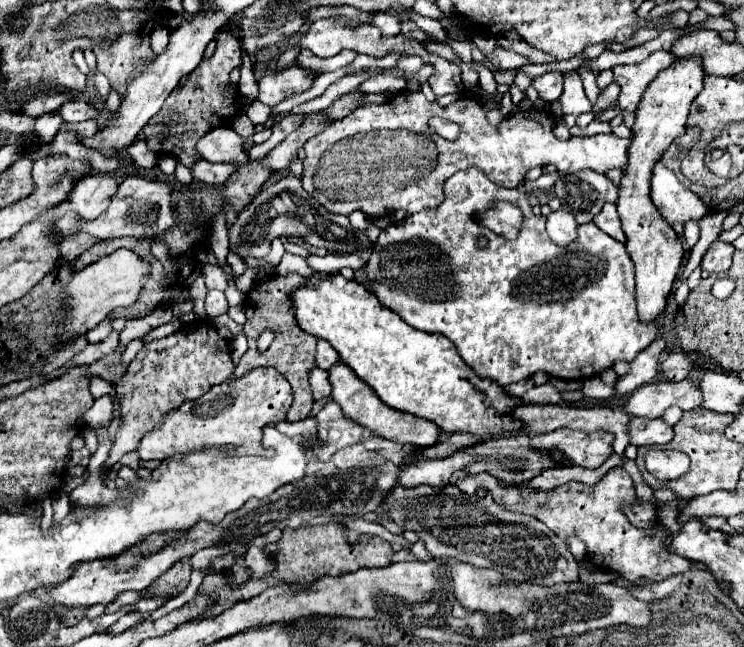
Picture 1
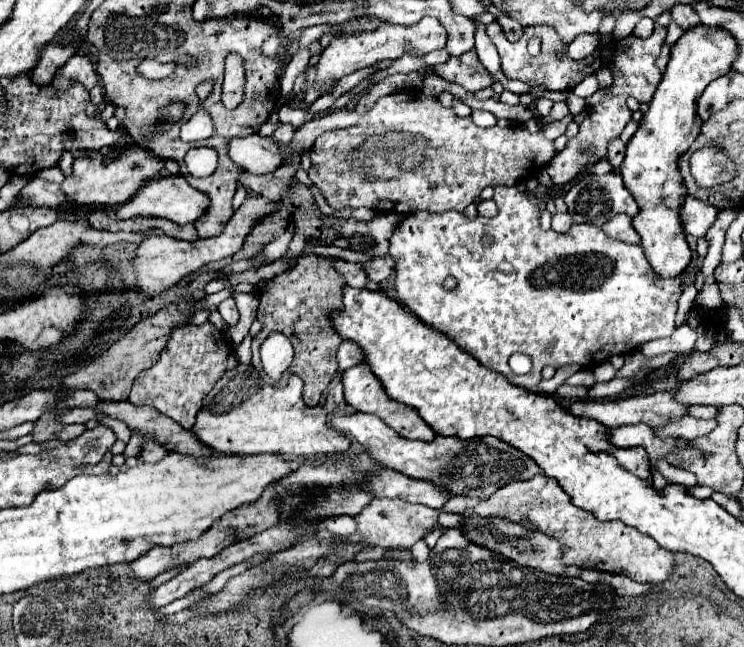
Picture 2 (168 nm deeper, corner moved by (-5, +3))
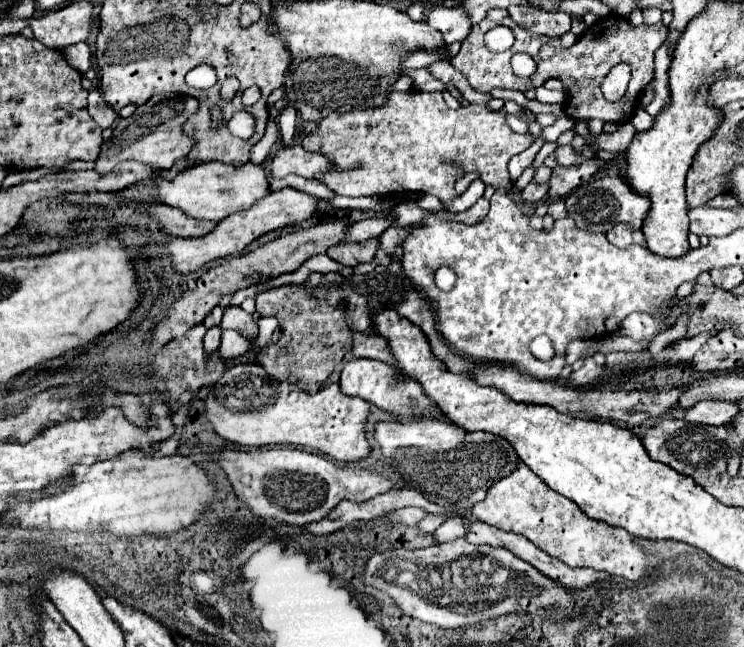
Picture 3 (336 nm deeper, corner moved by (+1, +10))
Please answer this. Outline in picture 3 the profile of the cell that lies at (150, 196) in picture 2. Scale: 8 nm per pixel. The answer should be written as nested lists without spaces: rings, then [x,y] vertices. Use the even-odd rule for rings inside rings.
[[[202,162],[194,168],[184,170],[174,180],[156,178],[158,184],[158,196],[164,204],[180,208],[184,214],[198,218],[198,220],[212,220],[220,222],[228,218],[230,214],[248,210],[252,204],[262,200],[270,194],[270,174],[268,168],[256,166],[256,164],[244,164],[244,166],[228,166],[222,162]]]

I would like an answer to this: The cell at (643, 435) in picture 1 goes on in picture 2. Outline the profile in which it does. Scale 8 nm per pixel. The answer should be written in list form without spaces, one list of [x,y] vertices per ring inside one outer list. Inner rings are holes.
[[[682,417],[676,421],[668,421],[666,425],[660,427],[652,427],[656,437],[660,439],[694,439],[700,435],[710,433],[710,429],[714,429],[714,419],[692,419],[692,417]]]

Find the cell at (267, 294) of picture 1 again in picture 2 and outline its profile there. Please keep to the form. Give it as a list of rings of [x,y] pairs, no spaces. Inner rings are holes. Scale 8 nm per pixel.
[[[302,255],[298,263],[288,269],[282,275],[276,275],[270,279],[260,291],[258,291],[258,315],[256,319],[262,323],[260,333],[252,339],[252,367],[260,371],[260,343],[270,331],[284,333],[294,347],[294,361],[288,367],[288,373],[296,373],[304,381],[304,403],[310,407],[316,407],[322,399],[322,391],[330,385],[330,381],[336,375],[336,361],[334,351],[342,343],[338,333],[334,333],[330,321],[326,321],[326,313],[330,309],[338,309],[342,305],[342,285],[344,279],[338,275],[330,259],[316,257],[316,255]]]

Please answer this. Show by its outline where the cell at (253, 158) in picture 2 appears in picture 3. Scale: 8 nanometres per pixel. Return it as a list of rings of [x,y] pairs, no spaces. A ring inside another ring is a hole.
[[[290,146],[290,148],[280,148],[276,152],[272,164],[270,164],[270,174],[274,178],[284,178],[288,174],[298,174],[302,178],[318,178],[320,174],[326,174],[334,170],[334,164],[316,152],[308,152],[302,146]]]

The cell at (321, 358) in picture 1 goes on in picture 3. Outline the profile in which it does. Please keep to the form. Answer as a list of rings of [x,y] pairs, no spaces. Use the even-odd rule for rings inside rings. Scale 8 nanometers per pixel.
[[[354,334],[352,354],[354,354],[354,358],[372,358],[372,360],[382,360],[382,362],[394,364],[394,356],[388,348],[388,342],[382,336]]]

